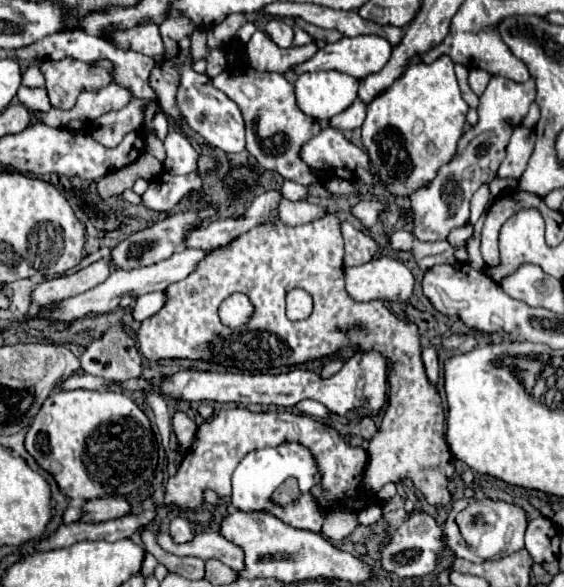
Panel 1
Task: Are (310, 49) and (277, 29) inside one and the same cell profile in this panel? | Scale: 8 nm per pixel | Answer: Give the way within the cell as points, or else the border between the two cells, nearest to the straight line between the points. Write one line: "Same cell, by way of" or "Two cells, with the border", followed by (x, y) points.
Two cells, with the border (264, 30), (269, 35), (269, 38), (271, 38), (271, 40), (273, 40), (273, 42), (277, 44), (277, 46), (287, 49), (294, 45)

